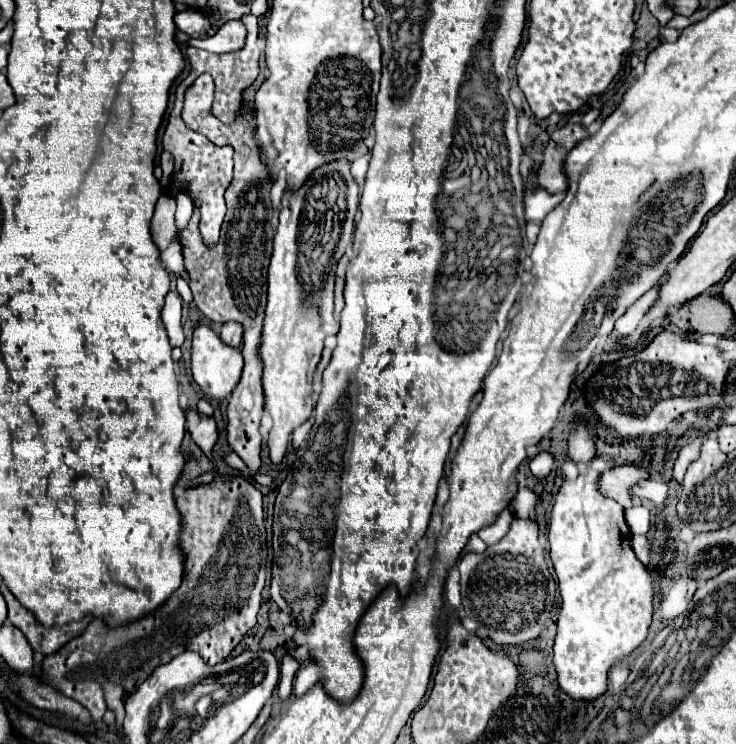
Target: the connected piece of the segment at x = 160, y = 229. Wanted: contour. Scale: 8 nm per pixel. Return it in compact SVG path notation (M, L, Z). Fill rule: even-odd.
M162 195L156 203L156 211L150 227L152 239L160 249L160 253L166 251L174 239L174 213L176 213L176 201L168 195Z

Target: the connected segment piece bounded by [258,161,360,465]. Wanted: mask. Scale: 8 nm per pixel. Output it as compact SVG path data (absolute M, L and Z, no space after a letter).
M346 161L328 163L312 173L308 183L298 189L296 193L286 191L282 197L280 209L280 223L274 235L274 253L268 267L268 305L264 315L262 339L260 339L260 363L262 363L262 389L264 389L264 409L270 413L274 427L268 433L268 457L272 465L280 465L292 433L304 421L310 419L312 413L312 375L320 361L324 339L328 335L338 333L338 323L334 319L334 275L340 257L346 251L346 245L352 243L352 229L354 229L354 215L358 211L360 193L356 187L350 165Z

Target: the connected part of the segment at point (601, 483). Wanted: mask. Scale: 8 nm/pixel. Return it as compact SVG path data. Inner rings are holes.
M634 465L628 467L612 467L600 473L598 477L598 489L602 491L602 495L618 501L624 509L632 507L628 489L634 487L640 479L646 479L648 473L644 469L638 469Z

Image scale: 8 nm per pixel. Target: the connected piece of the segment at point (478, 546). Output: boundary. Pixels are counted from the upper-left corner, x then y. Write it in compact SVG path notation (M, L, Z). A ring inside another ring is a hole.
M474 533L474 535L468 539L466 547L462 549L462 555L458 557L458 561L460 561L460 559L466 555L466 553L482 553L484 549L486 549L486 543L484 543L484 541L482 541L482 539L480 539L480 537Z

